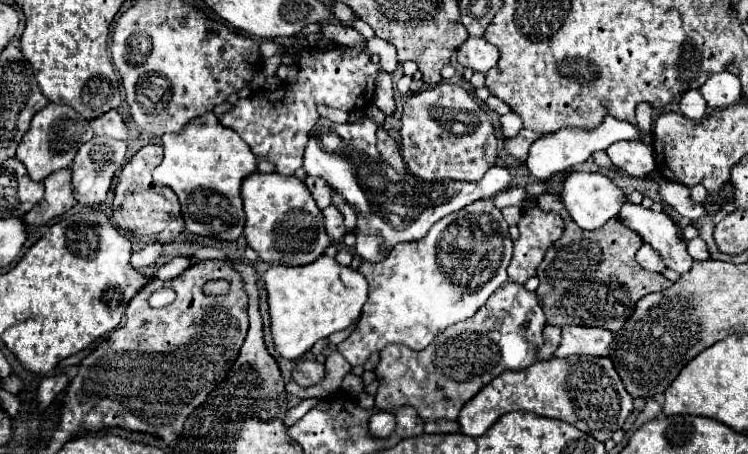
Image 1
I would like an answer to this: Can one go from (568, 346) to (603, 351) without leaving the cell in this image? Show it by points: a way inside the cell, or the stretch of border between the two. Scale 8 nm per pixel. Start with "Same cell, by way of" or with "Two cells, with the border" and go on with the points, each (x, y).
Same cell, by way of (585, 344)

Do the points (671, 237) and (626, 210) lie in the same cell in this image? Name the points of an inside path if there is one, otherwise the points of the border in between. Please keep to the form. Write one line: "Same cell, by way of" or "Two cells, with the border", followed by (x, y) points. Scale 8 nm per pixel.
Same cell, by way of (649, 222)

